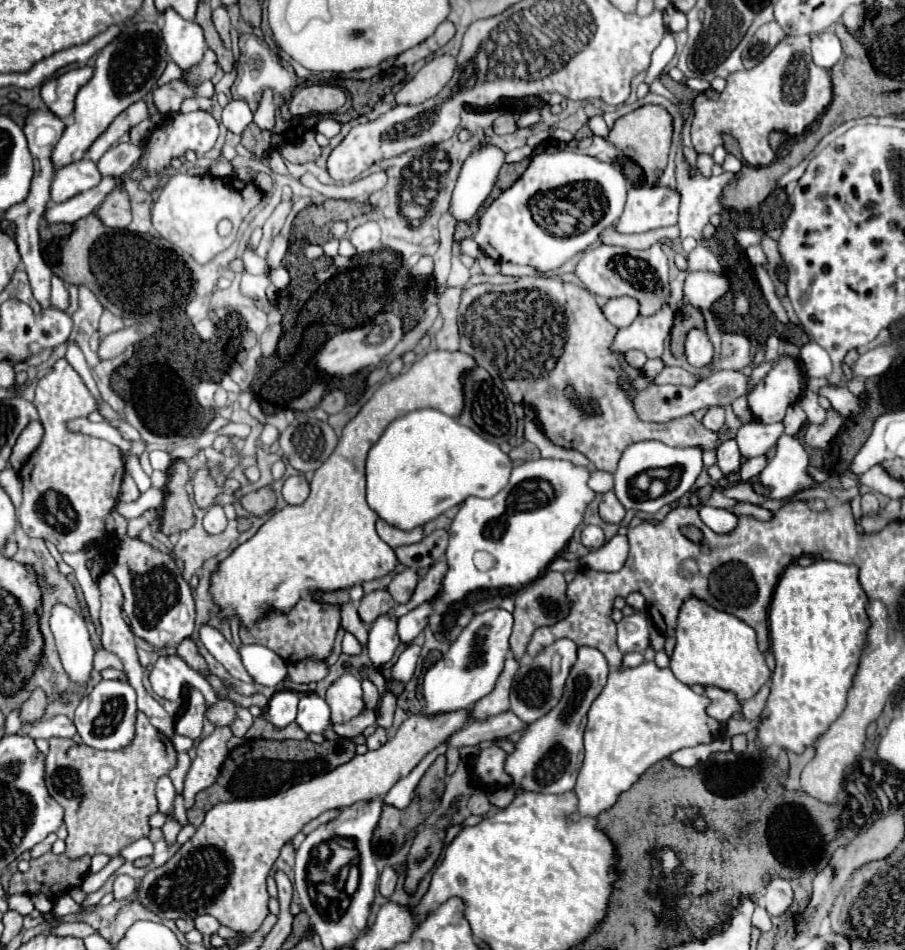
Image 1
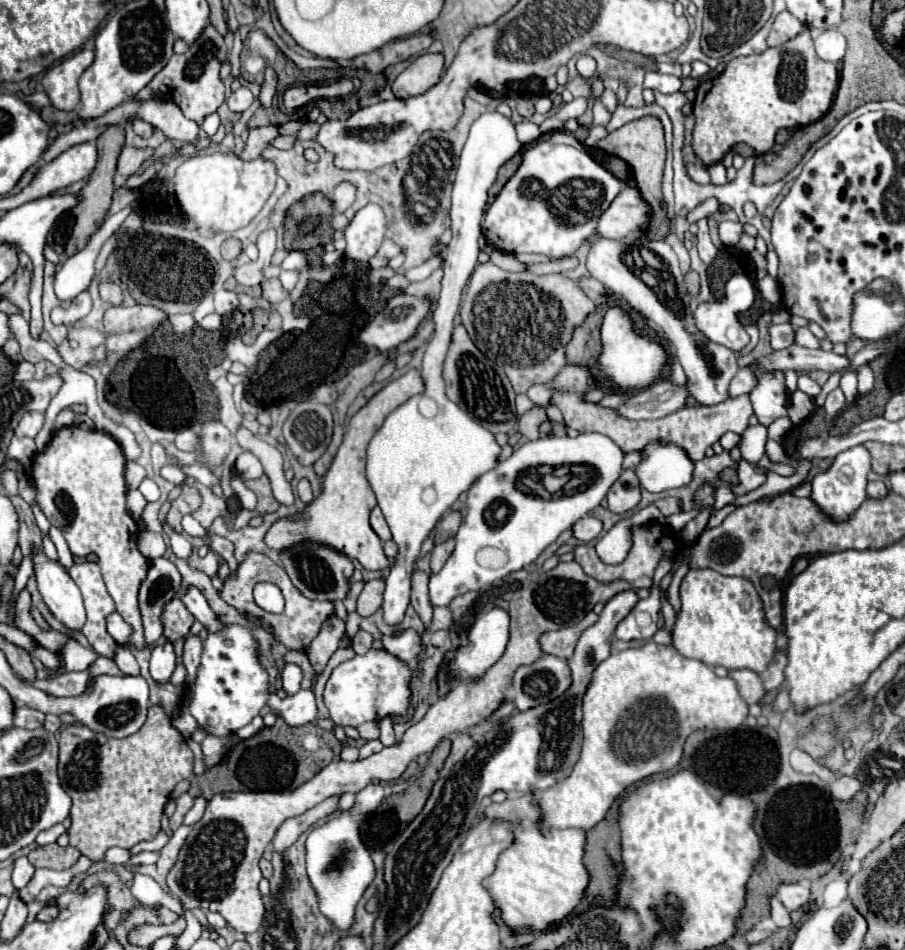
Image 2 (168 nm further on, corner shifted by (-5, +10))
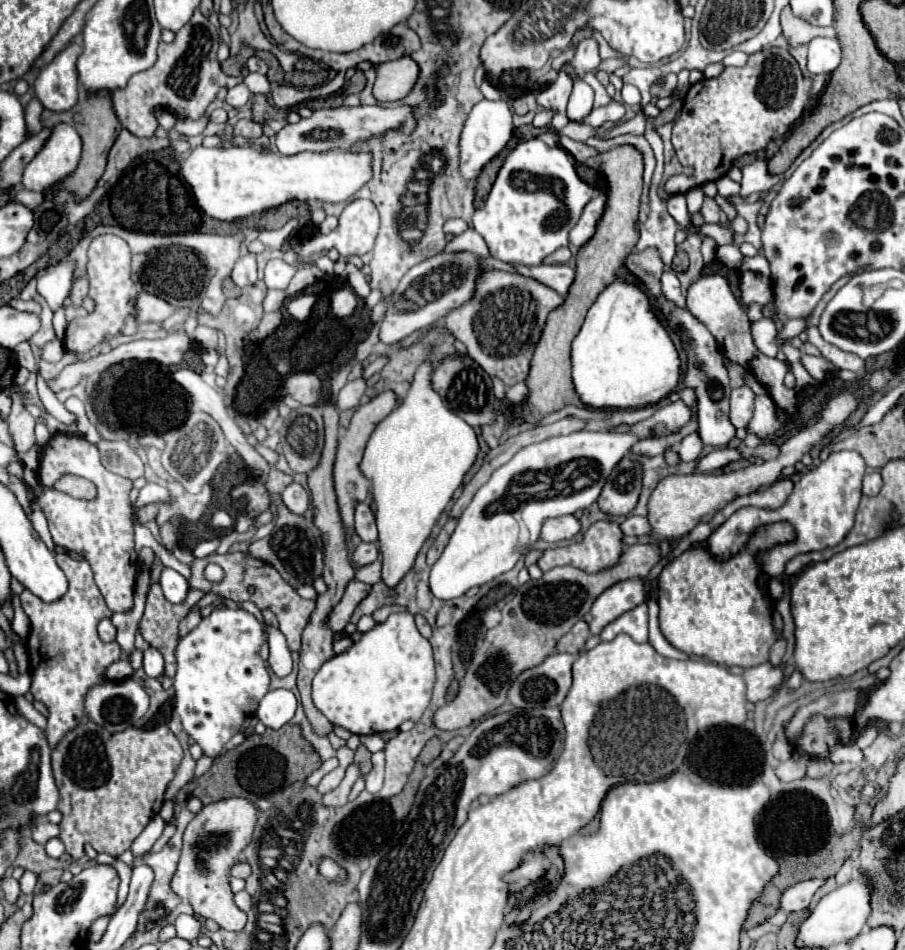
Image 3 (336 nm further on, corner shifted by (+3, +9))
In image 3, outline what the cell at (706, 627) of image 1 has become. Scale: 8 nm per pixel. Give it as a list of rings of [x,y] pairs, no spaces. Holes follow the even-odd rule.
[[[780,522],[772,526],[758,528],[750,538],[748,548],[724,562],[714,560],[706,550],[688,550],[672,564],[668,564],[660,574],[658,584],[658,606],[660,606],[660,630],[664,638],[688,656],[706,658],[710,662],[722,666],[742,666],[752,668],[768,662],[768,650],[776,642],[776,634],[772,628],[772,600],[758,586],[758,576],[762,572],[760,564],[756,564],[754,554],[770,548],[778,542],[790,542],[794,538],[794,530],[790,524]]]

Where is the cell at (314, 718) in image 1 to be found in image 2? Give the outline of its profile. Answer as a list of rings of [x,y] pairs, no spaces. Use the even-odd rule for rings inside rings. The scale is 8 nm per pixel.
[[[300,689],[298,693],[286,695],[284,699],[280,699],[276,693],[272,693],[268,705],[270,705],[272,713],[278,713],[290,727],[306,725],[306,723],[314,721],[318,715],[316,699],[310,689],[306,689],[306,691]]]

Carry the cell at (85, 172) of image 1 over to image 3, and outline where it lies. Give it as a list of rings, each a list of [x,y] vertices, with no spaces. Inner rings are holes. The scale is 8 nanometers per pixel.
[[[70,124],[52,128],[52,136],[36,158],[26,166],[22,186],[36,192],[46,192],[66,180],[78,166],[82,156],[82,140]]]

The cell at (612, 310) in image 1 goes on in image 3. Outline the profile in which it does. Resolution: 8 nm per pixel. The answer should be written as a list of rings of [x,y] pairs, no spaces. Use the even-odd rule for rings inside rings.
[[[552,264],[552,266],[514,266],[518,274],[522,276],[530,276],[550,288],[554,288],[558,294],[566,296],[574,278],[576,278],[576,270],[570,268],[568,264]]]

